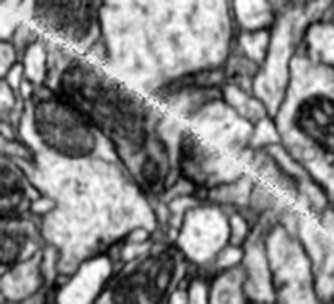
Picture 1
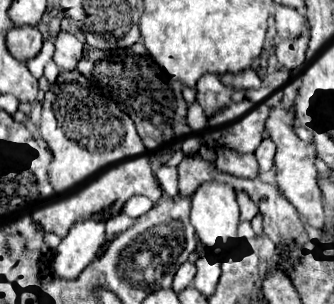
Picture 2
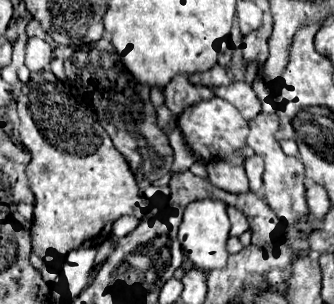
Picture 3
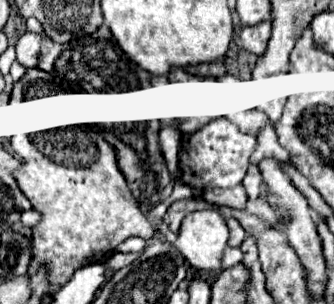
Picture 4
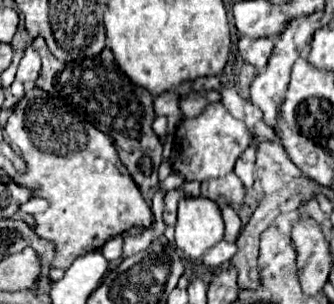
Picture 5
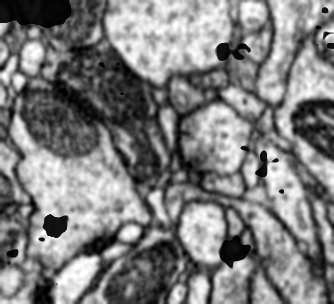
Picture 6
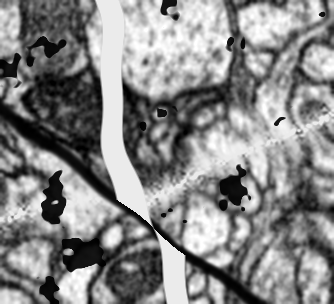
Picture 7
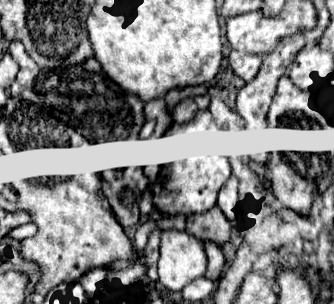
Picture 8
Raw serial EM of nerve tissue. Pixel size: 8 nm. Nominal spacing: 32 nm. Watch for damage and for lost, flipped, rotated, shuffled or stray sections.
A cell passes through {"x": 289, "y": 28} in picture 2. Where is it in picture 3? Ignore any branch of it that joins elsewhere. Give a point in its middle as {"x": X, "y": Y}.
{"x": 250, "y": 16}

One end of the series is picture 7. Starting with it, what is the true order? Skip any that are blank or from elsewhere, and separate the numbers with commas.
7, 8, 5, 1, 4, 6, 2, 3

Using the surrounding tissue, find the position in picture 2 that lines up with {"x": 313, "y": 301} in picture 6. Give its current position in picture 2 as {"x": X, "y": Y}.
{"x": 322, "y": 294}

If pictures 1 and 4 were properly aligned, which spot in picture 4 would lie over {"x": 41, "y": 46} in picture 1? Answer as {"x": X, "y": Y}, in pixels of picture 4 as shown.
{"x": 32, "y": 38}

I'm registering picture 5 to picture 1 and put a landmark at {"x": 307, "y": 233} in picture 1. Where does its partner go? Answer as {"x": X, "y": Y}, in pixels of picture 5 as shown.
{"x": 298, "y": 231}

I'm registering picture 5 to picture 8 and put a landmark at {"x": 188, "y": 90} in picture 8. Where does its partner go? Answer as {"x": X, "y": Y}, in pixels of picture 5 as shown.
{"x": 198, "y": 85}

